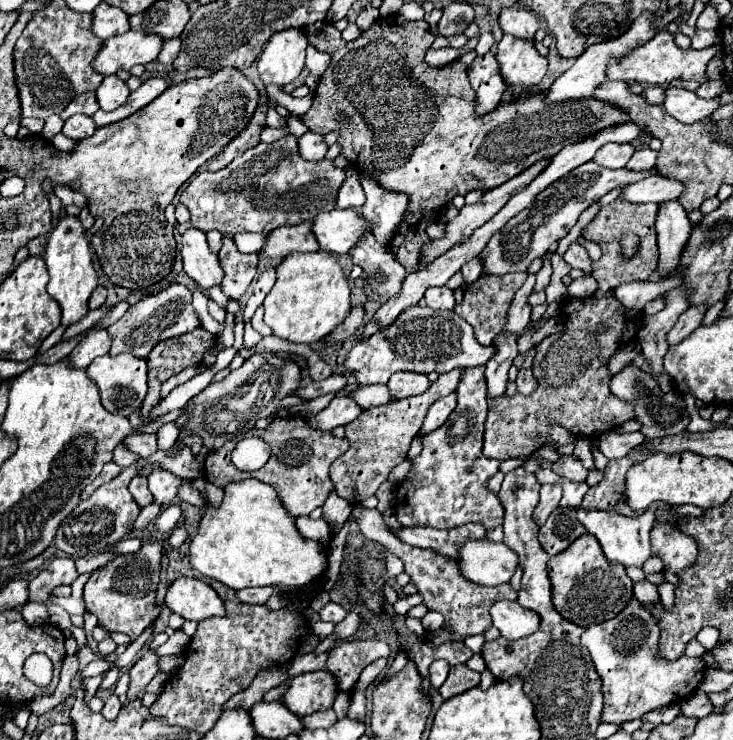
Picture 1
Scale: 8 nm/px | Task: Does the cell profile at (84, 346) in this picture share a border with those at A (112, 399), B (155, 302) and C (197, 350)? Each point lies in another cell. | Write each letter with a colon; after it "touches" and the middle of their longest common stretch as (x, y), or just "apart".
A: touches (96, 358)
B: touches (111, 339)
C: apart

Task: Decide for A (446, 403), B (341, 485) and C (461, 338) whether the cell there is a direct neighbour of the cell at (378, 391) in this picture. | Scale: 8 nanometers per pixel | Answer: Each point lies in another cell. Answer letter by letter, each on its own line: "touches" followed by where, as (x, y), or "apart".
A: apart
B: touches (378, 405)
C: touches (373, 384)

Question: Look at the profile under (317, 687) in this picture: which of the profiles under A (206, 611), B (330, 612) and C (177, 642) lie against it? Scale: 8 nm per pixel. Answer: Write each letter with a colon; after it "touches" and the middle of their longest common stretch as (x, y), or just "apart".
A: apart
B: apart
C: apart

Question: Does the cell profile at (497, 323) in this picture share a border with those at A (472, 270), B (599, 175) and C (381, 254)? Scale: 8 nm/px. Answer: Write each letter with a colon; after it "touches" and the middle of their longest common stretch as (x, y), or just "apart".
A: touches (472, 282)
B: touches (504, 274)
C: apart

